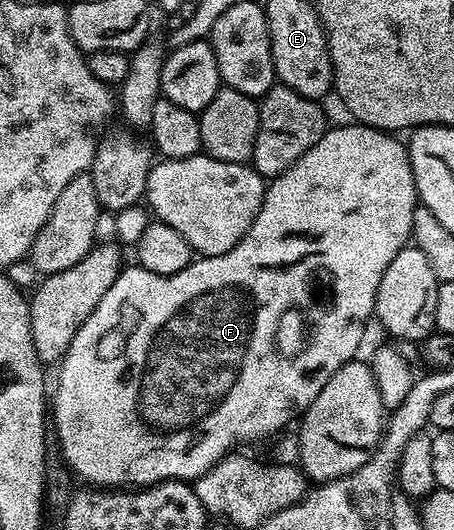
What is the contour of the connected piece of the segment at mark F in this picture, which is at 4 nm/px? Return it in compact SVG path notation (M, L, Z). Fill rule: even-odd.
M350 124L328 128L323 137L317 139L317 143L313 143L313 147L309 147L309 151L298 157L281 176L270 178L263 190L257 219L253 219L237 247L225 251L225 255L199 257L177 275L146 273L138 263L128 264L117 275L117 283L105 291L101 303L93 315L85 319L83 329L77 331L73 343L69 343L69 351L57 365L59 386L55 389L55 397L53 393L53 429L59 434L58 450L65 458L68 470L78 480L80 477L83 483L98 483L103 489L121 490L126 490L132 483L194 482L198 474L209 471L221 457L234 450L235 441L253 441L259 433L271 433L275 425L287 425L291 417L298 418L307 408L308 401L315 398L315 393L329 383L333 371L345 367L347 361L356 360L355 345L363 341L363 321L373 317L379 275L389 263L393 263L397 251L408 248L411 241L417 194L406 144L382 129Z

